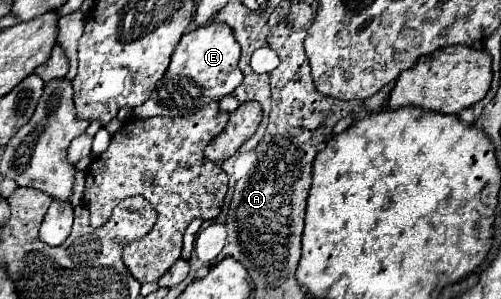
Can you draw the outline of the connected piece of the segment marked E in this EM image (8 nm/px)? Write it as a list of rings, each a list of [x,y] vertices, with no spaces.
[[[209,23],[185,33],[171,55],[171,65],[161,81],[155,85],[151,97],[135,107],[133,119],[141,121],[147,117],[187,117],[203,109],[211,101],[231,95],[241,83],[243,73],[237,67],[239,63],[239,43],[233,37],[233,31],[225,23]]]

